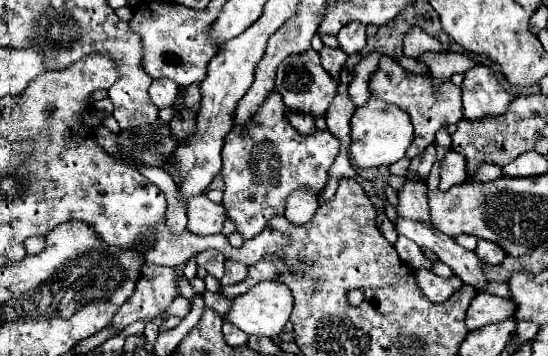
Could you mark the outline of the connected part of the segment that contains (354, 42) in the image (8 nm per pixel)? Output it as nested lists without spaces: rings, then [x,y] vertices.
[[[350,22],[346,24],[340,32],[338,32],[338,42],[340,42],[340,48],[348,54],[348,56],[354,56],[354,54],[360,54],[362,48],[366,46],[366,34],[364,34],[366,26],[360,24],[360,22]]]

